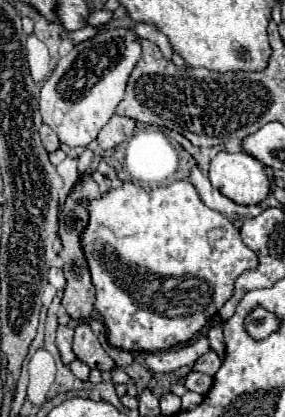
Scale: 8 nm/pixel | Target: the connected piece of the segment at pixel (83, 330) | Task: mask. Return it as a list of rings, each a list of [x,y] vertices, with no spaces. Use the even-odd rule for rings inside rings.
[[[79,324],[75,328],[75,340],[73,340],[73,350],[79,360],[83,360],[89,368],[99,368],[99,370],[113,370],[115,362],[111,356],[101,348],[97,336],[89,328],[89,324]]]

